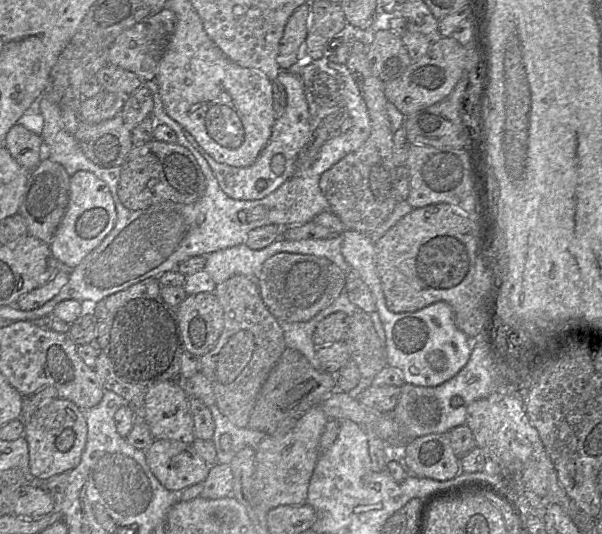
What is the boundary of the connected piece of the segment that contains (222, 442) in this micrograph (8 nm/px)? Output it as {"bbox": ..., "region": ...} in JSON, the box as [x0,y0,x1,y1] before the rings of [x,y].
{"bbox":[208,405,265,465],"region":[[[215,405],[208,408],[214,422],[211,441],[216,449],[216,464],[229,465],[241,449],[247,446],[256,449],[264,438],[265,434],[262,432],[233,425]]]}

